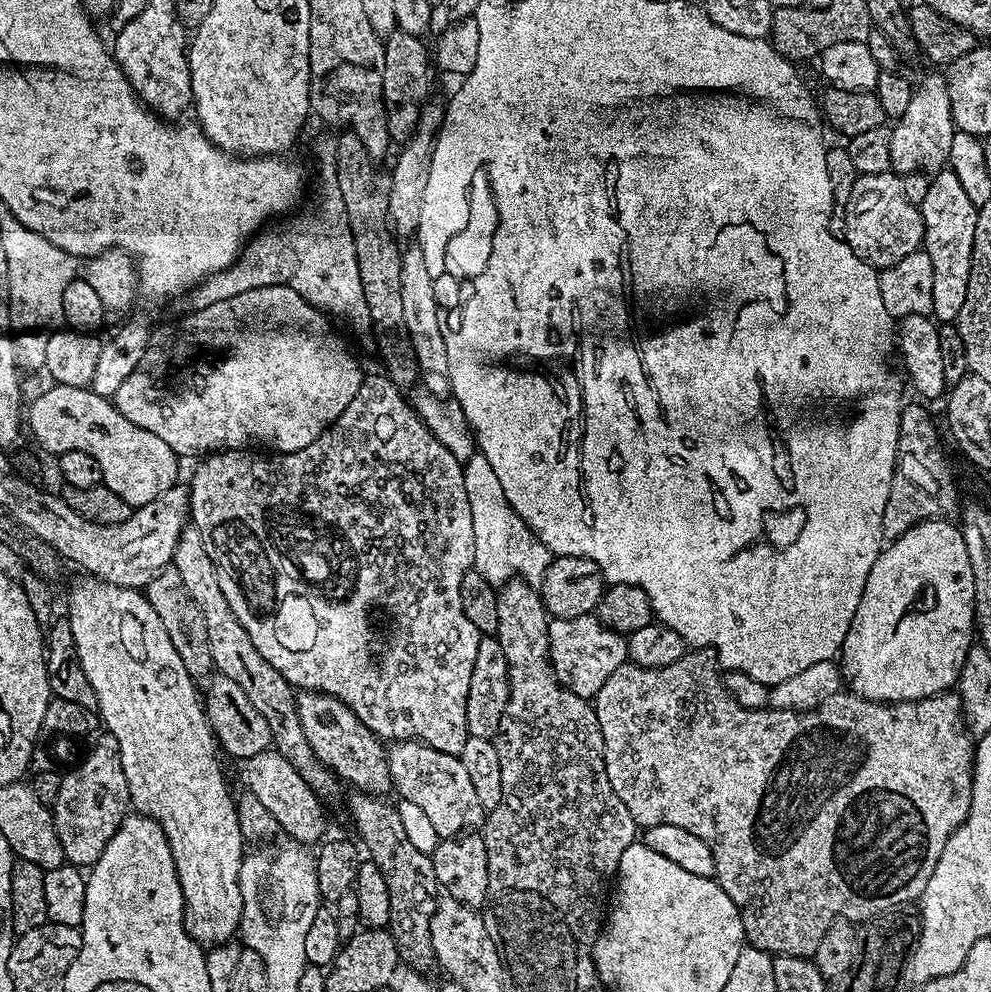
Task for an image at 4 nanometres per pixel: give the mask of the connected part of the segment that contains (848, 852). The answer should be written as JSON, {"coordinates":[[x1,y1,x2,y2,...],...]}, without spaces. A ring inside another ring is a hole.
{"coordinates":[[688,650,685,651,682,658,678,658,678,662,670,662,670,666,643,668,631,662,618,666,618,670,614,670,614,674,610,674,610,678,606,678,606,683,602,685,602,690,598,690,598,694,594,698,594,707,598,714,598,726,602,730,606,778,610,778,610,786,614,790,614,794,618,794,618,798,622,798,622,803,626,805,626,810,630,810,630,818,634,818,634,822,641,829,646,829,650,826,662,826,663,824,666,826,682,826,682,830,690,830,690,834,695,834,697,838,702,838,702,842,706,842,706,846,710,846,710,854,714,854,714,870,716,871,714,879,719,884,720,889,730,898,730,902,734,902,734,906,742,918,745,941,751,947,767,952,772,956,806,956,811,958,818,950,818,942,822,942,822,934,826,934,826,930,830,930,830,926,837,918,853,922,863,922,865,920,872,920,876,916,883,916,884,913,899,909,901,906,911,905,908,904,911,900,913,902,919,901,920,895,923,894,926,888,926,884,930,881,931,872,938,864,939,856,942,854,946,842,950,839,952,833,956,831,956,827,963,824,964,819,968,817,970,798,972,797,974,740,968,731,967,724,964,722,964,712,960,709,959,695,952,690,940,692,936,696,927,696,921,700,903,700,900,704,867,700,861,696,856,696,850,691,841,690,838,694,832,695,831,698,826,698,826,702,822,702,817,708,809,712,787,712,786,710,774,710,769,707,759,708,758,710,746,710,745,708,740,708,738,702,734,702,734,698,726,690,724,677,721,669,718,667,716,653,711,650]]}

